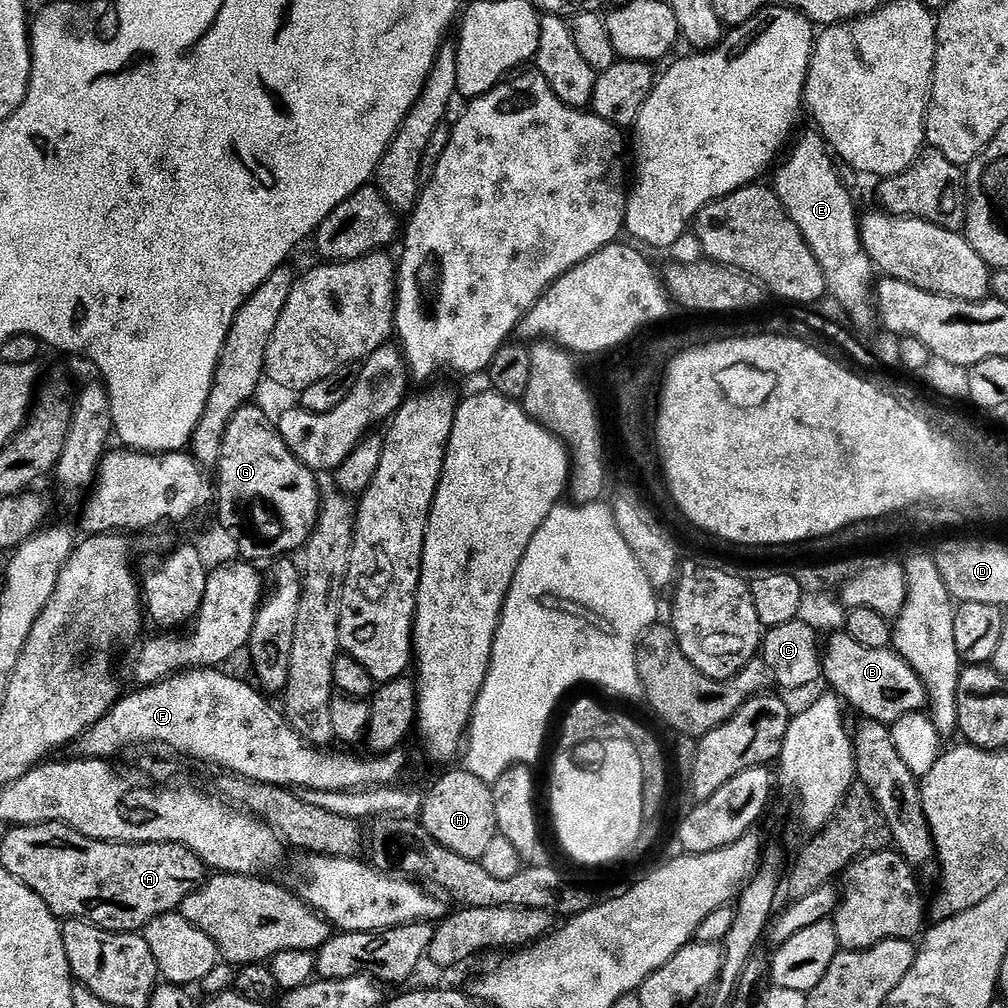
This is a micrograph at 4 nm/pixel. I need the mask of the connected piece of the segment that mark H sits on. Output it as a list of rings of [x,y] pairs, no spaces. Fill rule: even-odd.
[[[466,770],[459,771],[446,773],[432,789],[427,789],[419,821],[430,834],[430,838],[446,846],[446,850],[454,850],[454,854],[462,854],[462,858],[480,861],[490,842],[494,842],[498,835],[494,798],[491,787],[482,782],[482,778]]]

